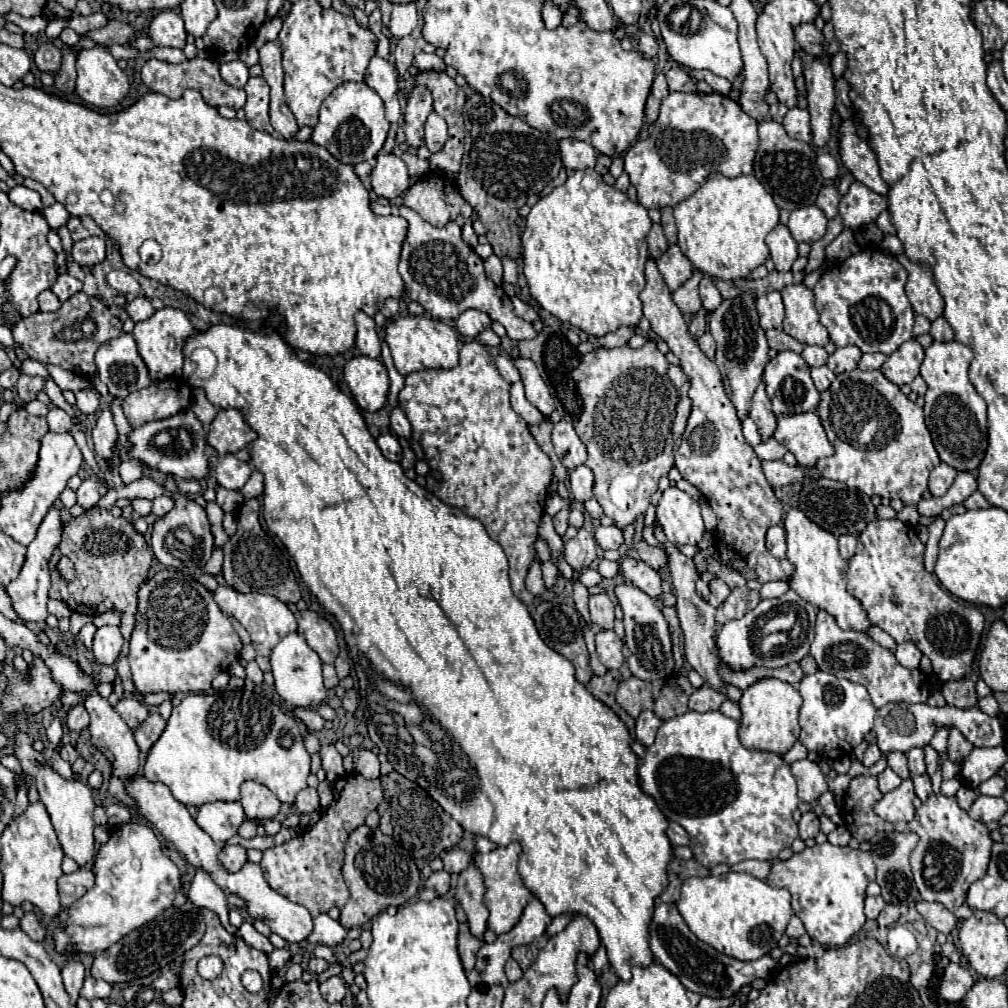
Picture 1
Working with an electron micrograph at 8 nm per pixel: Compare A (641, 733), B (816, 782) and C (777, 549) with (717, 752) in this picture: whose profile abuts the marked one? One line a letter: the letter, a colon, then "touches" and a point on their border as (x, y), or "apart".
A: touches (655, 736)
B: touches (795, 782)
C: apart

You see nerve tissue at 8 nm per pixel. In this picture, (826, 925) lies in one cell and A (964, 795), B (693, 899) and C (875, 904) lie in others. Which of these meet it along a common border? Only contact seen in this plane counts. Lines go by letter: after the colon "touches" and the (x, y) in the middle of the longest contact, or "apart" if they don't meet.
A: apart
B: touches (784, 888)
C: touches (863, 908)

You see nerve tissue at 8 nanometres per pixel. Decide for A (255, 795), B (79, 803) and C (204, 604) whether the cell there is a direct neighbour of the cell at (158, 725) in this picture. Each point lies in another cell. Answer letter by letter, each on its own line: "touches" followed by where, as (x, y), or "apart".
A: apart
B: apart
C: apart

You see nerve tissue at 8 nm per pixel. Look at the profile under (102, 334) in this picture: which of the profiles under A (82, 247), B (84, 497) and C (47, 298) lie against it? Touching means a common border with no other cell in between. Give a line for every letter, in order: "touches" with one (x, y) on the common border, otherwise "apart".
A: apart
B: apart
C: touches (51, 311)

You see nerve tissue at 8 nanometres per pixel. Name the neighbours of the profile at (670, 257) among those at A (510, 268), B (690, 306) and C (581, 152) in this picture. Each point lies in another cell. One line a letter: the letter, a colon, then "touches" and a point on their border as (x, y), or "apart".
A: apart
B: touches (684, 282)
C: apart

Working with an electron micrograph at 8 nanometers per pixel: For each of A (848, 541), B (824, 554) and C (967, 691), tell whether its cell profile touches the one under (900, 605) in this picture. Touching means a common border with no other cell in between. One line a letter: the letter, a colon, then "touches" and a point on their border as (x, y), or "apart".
A: touches (855, 549)
B: touches (854, 596)
C: touches (954, 679)

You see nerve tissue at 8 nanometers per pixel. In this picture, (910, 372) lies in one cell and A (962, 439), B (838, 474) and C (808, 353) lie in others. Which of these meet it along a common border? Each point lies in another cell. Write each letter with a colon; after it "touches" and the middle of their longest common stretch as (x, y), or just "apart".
A: touches (921, 362)
B: touches (888, 379)
C: apart

